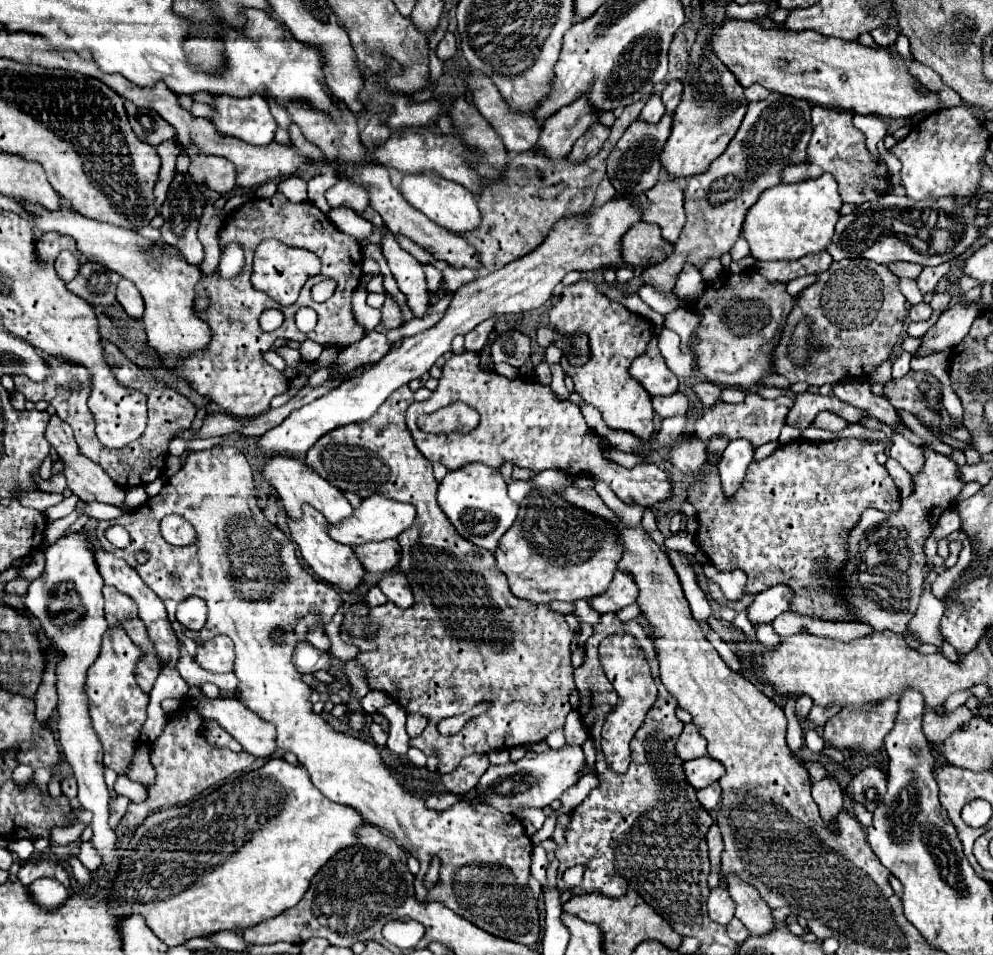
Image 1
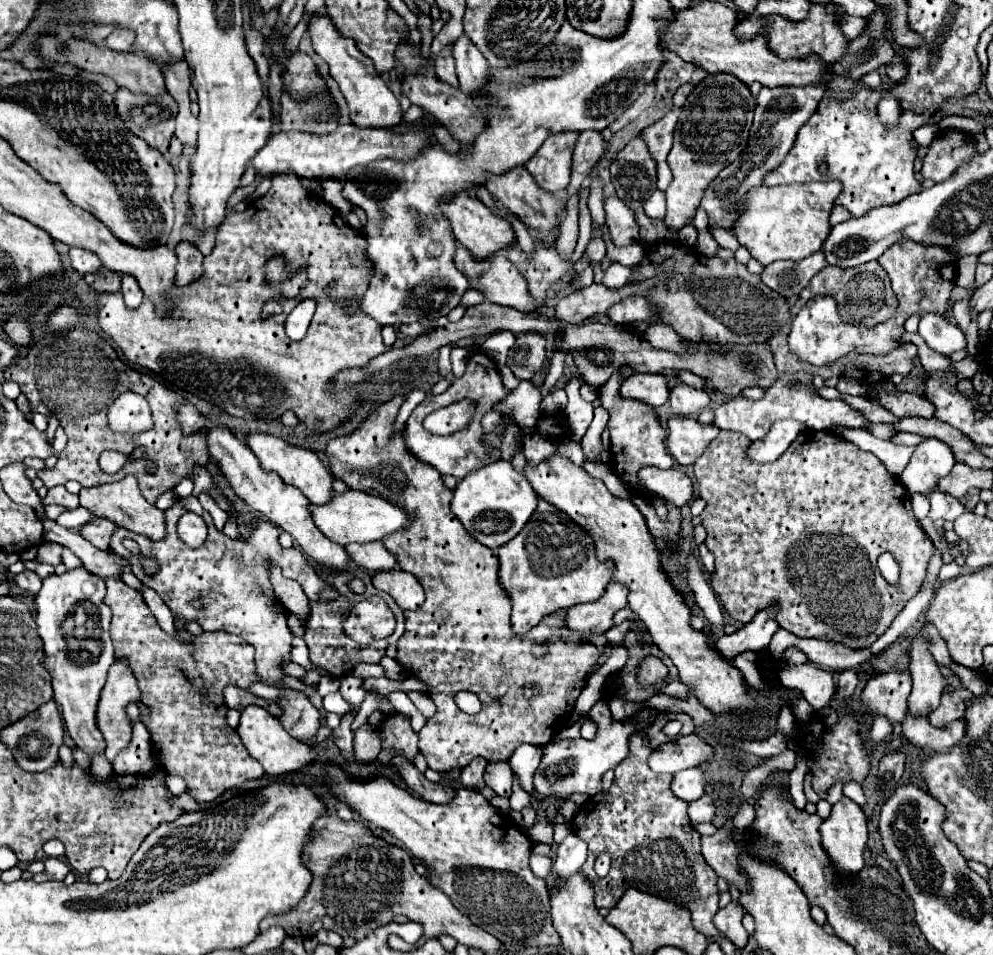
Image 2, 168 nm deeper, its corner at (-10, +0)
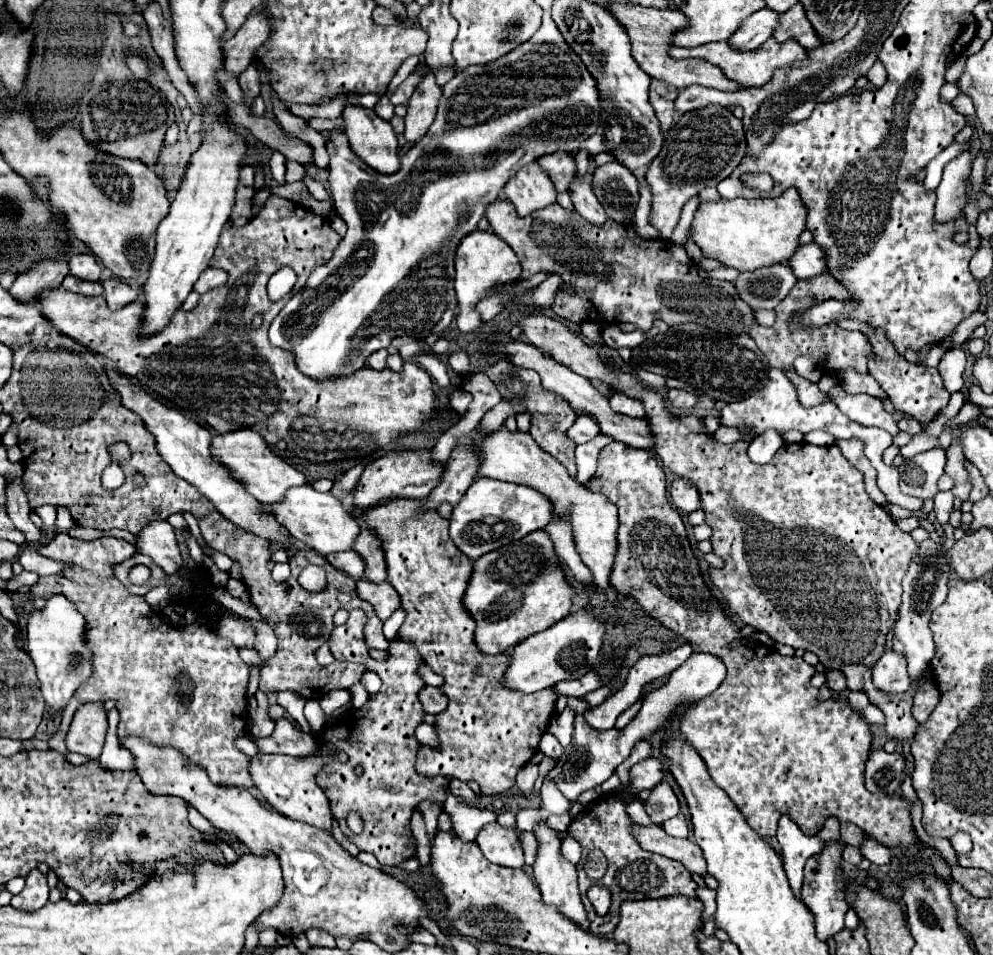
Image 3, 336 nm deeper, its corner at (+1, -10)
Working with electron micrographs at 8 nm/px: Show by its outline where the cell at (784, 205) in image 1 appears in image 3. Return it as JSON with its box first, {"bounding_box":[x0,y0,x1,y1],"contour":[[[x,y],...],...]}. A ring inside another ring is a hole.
{"bounding_box":[689,188,807,272],"contour":[[[789,188],[779,198],[701,202],[689,234],[705,258],[713,258],[721,266],[735,268],[739,272],[751,272],[767,264],[781,264],[789,260],[793,250],[797,250],[799,234],[805,230],[805,218],[807,208],[801,202],[801,196],[795,188]]]}

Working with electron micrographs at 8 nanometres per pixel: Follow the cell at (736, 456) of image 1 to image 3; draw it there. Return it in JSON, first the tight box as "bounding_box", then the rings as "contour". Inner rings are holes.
{"bounding_box":[749,430,783,464],"contour":[[[765,430],[761,432],[751,444],[749,444],[749,458],[755,464],[771,462],[773,454],[783,446],[783,440],[777,430]]]}

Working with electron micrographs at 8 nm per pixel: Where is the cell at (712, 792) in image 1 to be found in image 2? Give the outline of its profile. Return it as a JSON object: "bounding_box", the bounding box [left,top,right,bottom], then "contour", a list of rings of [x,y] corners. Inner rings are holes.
{"bounding_box":[688,796,718,822],"contour":[[[702,796],[700,800],[690,802],[688,816],[692,822],[712,822],[716,816],[716,810],[718,810],[716,800],[712,796]]]}

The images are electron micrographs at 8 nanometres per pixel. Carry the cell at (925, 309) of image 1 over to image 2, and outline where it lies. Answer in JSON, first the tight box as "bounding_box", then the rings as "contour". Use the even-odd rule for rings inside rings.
{"bounding_box":[918,312,966,354],"contour":[[[932,312],[924,314],[920,320],[920,326],[918,326],[918,334],[924,338],[924,342],[932,350],[936,350],[940,354],[952,354],[956,350],[966,348],[962,330],[940,314],[932,314]]]}

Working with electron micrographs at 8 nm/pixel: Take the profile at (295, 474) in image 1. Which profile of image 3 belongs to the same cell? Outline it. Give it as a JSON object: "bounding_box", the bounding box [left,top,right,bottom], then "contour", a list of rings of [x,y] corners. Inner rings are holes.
{"bounding_box":[211,430,305,502],"contour":[[[235,430],[227,434],[215,434],[211,440],[211,456],[215,462],[223,464],[235,480],[239,480],[245,490],[259,502],[277,502],[285,496],[291,486],[305,484],[305,476],[289,466],[283,458],[275,456],[267,442],[253,430]]]}

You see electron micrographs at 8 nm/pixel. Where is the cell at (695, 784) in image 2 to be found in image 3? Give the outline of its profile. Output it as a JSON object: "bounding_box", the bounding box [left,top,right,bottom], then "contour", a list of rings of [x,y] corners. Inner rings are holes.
{"bounding_box":[645,782,679,824],"contour":[[[667,782],[657,784],[645,798],[645,812],[655,824],[663,824],[679,814],[679,800]]]}

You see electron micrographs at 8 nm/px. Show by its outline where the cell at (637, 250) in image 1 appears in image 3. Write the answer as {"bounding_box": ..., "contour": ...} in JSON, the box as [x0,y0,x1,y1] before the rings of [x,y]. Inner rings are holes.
{"bounding_box":[569,174,607,224],"contour":[[[577,174],[575,178],[571,180],[569,184],[569,194],[571,194],[571,202],[575,206],[575,210],[589,222],[593,224],[599,224],[607,220],[607,214],[603,210],[603,206],[597,202],[593,190],[591,190],[591,184],[585,182],[585,180],[579,180]]]}

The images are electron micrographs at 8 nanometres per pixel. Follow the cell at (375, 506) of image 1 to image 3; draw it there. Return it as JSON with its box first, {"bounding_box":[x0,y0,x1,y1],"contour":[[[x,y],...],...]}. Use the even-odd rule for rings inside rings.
{"bounding_box":[261,484,361,556],"contour":[[[303,484],[303,486],[287,490],[287,494],[283,496],[281,502],[263,504],[261,512],[275,516],[275,520],[281,526],[285,526],[295,540],[299,540],[307,548],[317,550],[323,556],[331,554],[331,552],[351,550],[357,534],[361,532],[357,518],[353,518],[331,492],[319,494],[313,490],[311,484]]]}

